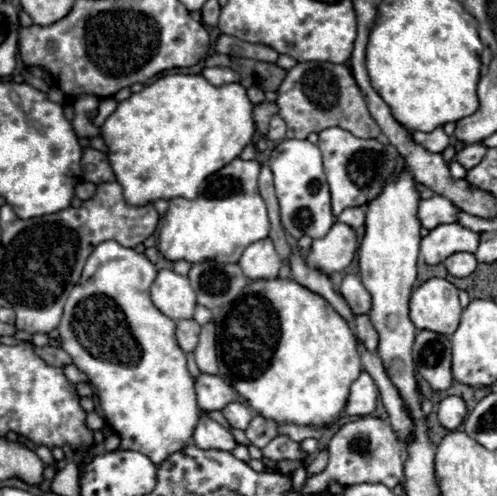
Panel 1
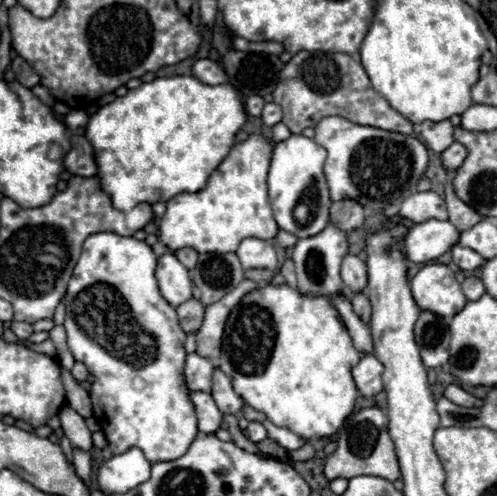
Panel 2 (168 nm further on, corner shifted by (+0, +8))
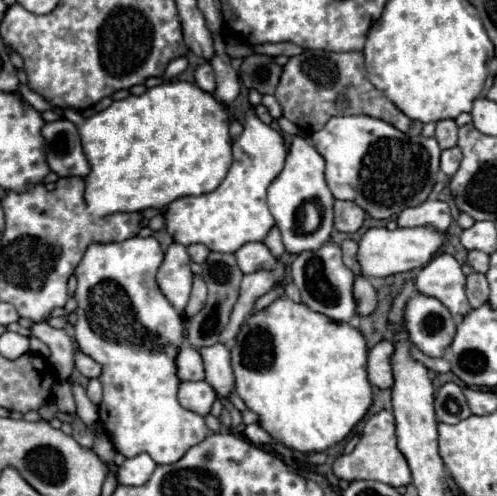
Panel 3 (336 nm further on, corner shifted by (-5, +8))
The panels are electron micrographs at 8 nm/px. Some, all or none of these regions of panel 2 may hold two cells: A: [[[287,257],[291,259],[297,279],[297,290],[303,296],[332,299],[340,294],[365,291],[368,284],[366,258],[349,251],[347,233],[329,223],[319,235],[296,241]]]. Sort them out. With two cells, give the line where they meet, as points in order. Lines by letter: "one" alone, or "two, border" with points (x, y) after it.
A: two, border (349, 251), (341, 259), (340, 265), (340, 277), (346, 291)

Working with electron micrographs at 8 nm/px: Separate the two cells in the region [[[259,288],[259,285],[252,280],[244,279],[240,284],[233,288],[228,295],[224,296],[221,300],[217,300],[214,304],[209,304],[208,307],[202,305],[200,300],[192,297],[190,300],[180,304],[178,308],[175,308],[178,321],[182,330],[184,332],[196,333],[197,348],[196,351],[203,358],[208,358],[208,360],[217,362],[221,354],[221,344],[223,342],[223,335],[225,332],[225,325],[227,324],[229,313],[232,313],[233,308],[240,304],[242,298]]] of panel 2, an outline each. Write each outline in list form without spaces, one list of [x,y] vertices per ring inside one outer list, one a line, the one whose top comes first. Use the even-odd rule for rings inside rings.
[[[244,279],[224,298],[205,307],[204,321],[196,333],[197,348],[195,352],[210,361],[219,361],[229,313],[232,313],[233,308],[240,304],[248,292],[258,288],[259,285],[256,282]]]
[[[192,297],[180,304],[175,310],[182,330],[187,333],[197,333],[205,316],[205,306],[202,305],[202,302]]]

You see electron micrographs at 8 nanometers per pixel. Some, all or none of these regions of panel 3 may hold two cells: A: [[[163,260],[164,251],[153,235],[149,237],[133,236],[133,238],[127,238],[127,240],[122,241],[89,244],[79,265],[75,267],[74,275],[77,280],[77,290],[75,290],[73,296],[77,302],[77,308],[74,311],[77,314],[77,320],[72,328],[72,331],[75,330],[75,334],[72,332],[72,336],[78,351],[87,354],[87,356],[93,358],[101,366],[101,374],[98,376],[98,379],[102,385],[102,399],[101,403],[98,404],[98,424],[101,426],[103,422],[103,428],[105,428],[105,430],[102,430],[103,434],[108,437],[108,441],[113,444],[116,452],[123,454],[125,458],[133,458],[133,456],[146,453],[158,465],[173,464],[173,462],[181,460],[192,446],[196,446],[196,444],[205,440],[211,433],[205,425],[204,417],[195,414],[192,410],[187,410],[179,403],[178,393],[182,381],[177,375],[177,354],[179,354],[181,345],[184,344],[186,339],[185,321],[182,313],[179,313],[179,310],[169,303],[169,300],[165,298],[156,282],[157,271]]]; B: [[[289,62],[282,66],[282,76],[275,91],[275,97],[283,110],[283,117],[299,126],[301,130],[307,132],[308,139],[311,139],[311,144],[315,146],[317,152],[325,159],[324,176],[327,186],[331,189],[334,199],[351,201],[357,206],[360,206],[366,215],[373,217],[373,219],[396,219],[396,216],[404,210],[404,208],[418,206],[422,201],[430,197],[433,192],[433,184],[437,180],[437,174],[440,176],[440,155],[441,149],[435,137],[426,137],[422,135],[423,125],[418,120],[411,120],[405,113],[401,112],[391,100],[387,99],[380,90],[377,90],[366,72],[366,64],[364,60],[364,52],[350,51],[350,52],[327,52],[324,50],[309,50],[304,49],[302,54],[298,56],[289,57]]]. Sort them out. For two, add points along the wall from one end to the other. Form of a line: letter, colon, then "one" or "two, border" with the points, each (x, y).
A: one
B: two, border (307, 134), (319, 129), (333, 115), (361, 114), (382, 119), (405, 134), (421, 135)

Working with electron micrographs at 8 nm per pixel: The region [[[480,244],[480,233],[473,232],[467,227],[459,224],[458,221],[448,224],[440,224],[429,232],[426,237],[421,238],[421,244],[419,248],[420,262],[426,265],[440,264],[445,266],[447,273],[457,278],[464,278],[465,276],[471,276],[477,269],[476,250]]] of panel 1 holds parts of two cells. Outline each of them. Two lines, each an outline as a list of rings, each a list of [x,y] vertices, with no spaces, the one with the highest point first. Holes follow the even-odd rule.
[[[458,221],[440,224],[421,238],[419,259],[426,265],[436,265],[456,252],[476,253],[479,244],[480,233],[462,226]]]
[[[456,252],[442,262],[447,273],[457,278],[471,276],[477,269],[477,264],[476,256],[470,252]]]

